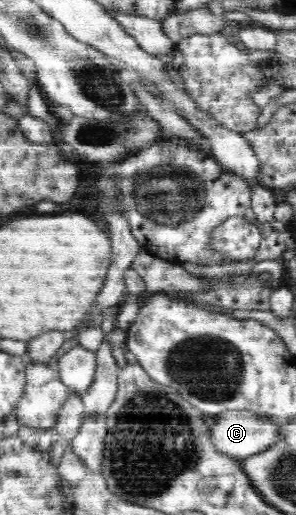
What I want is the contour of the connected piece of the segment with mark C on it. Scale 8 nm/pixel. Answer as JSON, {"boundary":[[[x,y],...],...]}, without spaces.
{"boundary":[[[226,412],[210,420],[210,440],[220,454],[245,459],[280,438],[280,426],[262,414]]]}

